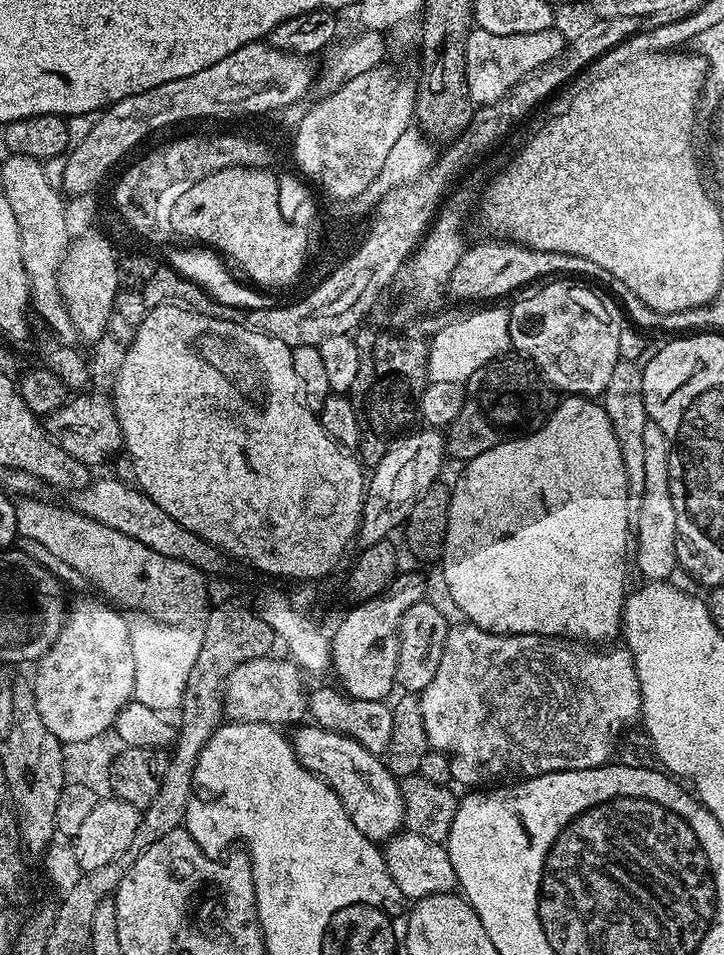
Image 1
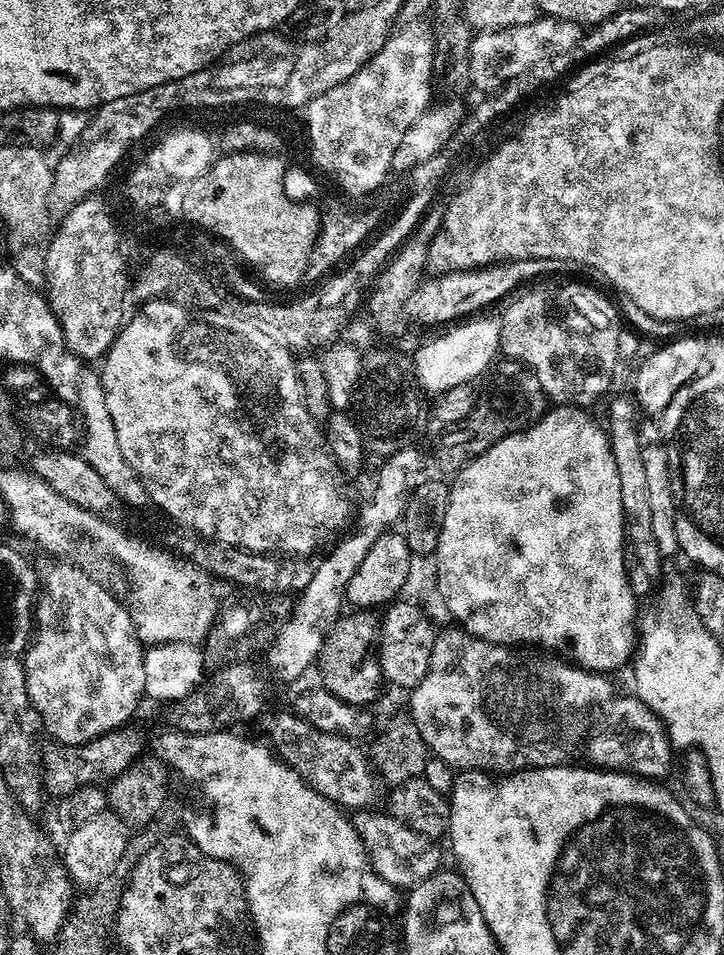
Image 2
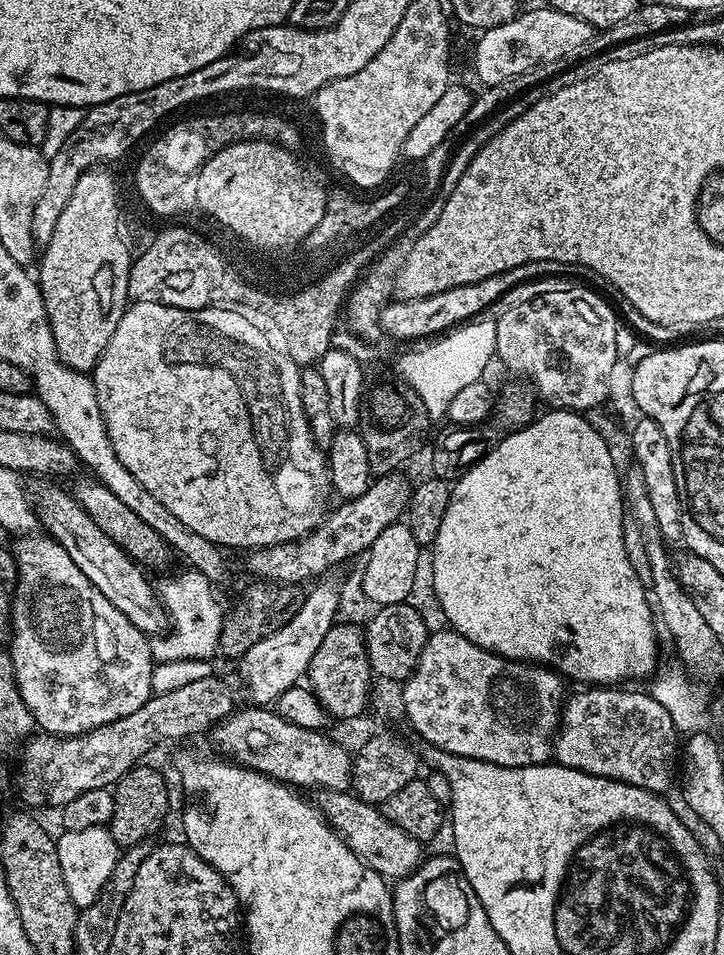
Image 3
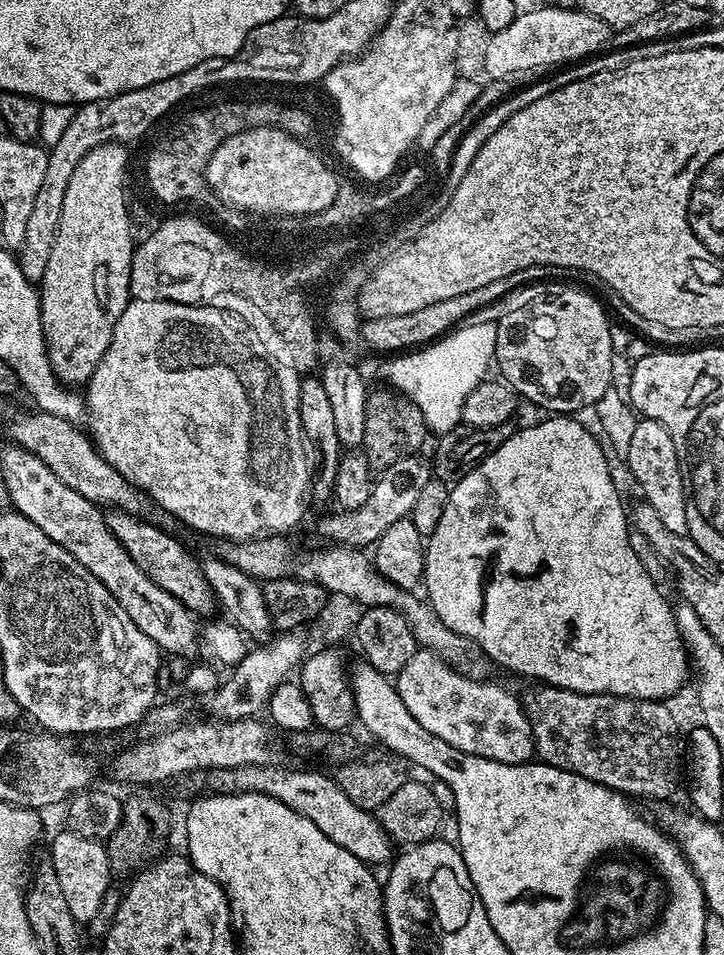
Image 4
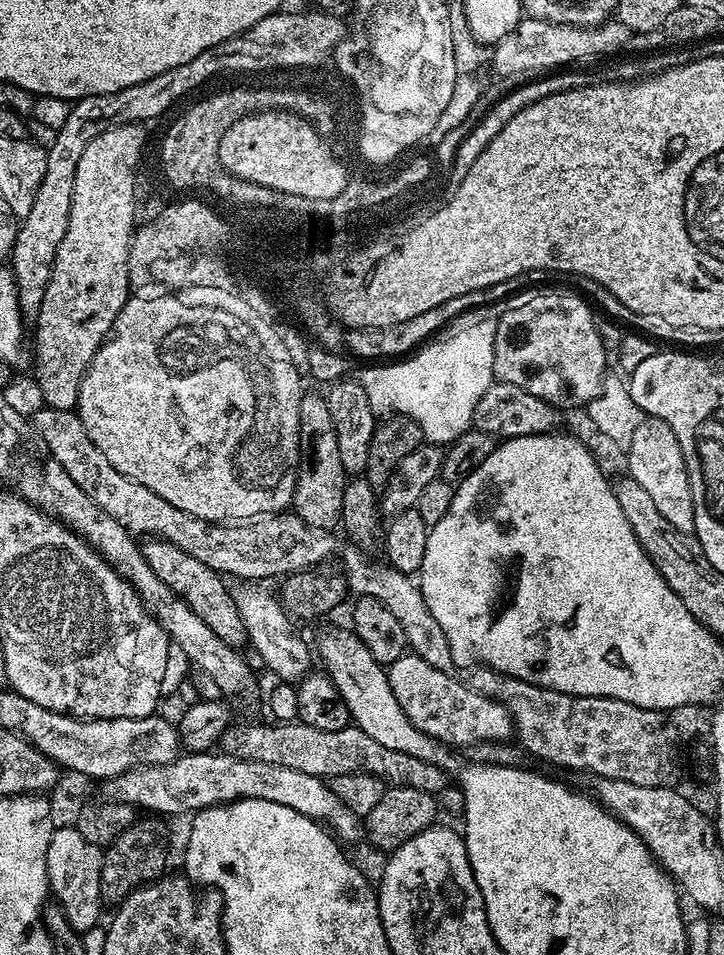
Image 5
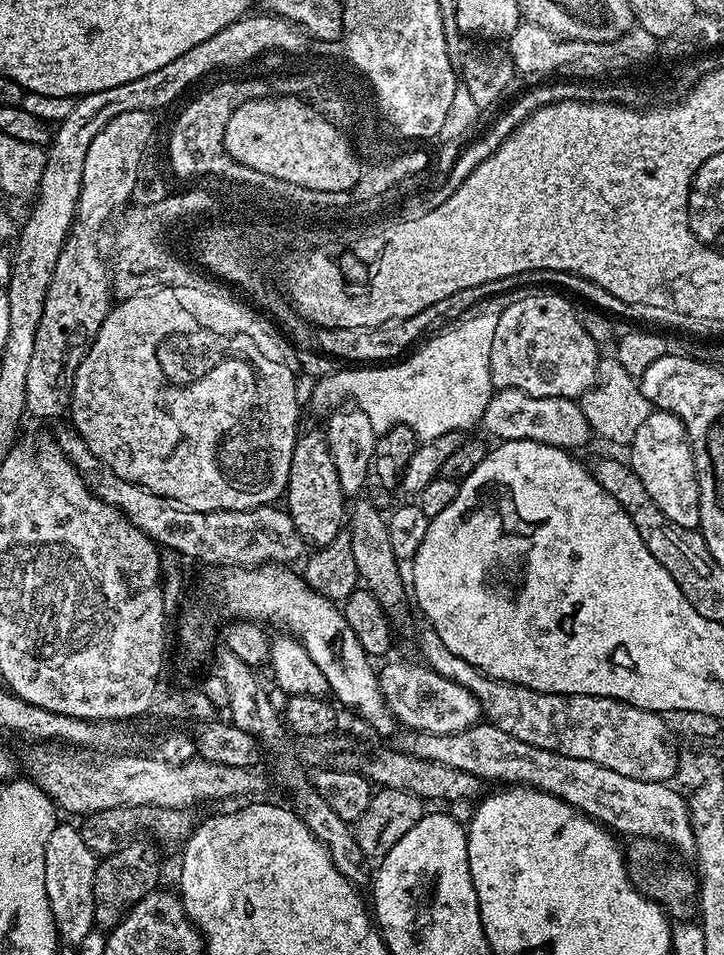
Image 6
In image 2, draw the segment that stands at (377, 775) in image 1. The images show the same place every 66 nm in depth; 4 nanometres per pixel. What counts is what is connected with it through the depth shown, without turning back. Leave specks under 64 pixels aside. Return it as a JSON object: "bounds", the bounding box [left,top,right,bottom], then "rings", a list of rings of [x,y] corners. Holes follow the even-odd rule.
{"bounds":[258,710,378,810],"rings":[[[292,710],[271,712],[261,715],[258,720],[264,731],[263,739],[315,792],[344,810],[368,810],[375,805],[372,803],[376,800],[378,777],[365,749],[363,752],[355,739],[316,730],[308,720]]]}

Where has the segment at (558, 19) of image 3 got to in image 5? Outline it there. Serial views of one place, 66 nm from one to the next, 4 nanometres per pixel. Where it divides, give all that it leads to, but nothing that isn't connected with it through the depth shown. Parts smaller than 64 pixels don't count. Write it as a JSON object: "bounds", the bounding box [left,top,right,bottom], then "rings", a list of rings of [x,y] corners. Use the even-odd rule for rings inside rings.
{"bounds":[490,18,634,77],"rings":[[[524,18],[521,20],[520,24],[517,26],[517,28],[515,30],[513,30],[512,33],[506,34],[506,36],[504,38],[502,38],[500,41],[498,41],[494,45],[494,47],[491,49],[490,66],[492,64],[493,68],[496,70],[495,75],[497,77],[509,76],[510,74],[522,74],[523,72],[526,72],[529,74],[540,74],[540,73],[543,73],[545,70],[559,69],[561,66],[579,65],[579,64],[576,64],[579,62],[579,60],[596,60],[599,58],[599,56],[612,56],[613,55],[612,57],[615,57],[617,54],[620,54],[620,53],[615,54],[615,52],[622,51],[624,47],[627,49],[629,47],[629,45],[631,45],[633,35],[634,35],[633,31],[631,29],[627,28],[617,18],[609,19],[607,22],[598,25],[597,28],[583,28],[582,26],[574,26],[573,24],[555,24],[554,22],[550,22],[549,20],[538,20],[535,18]]]}

